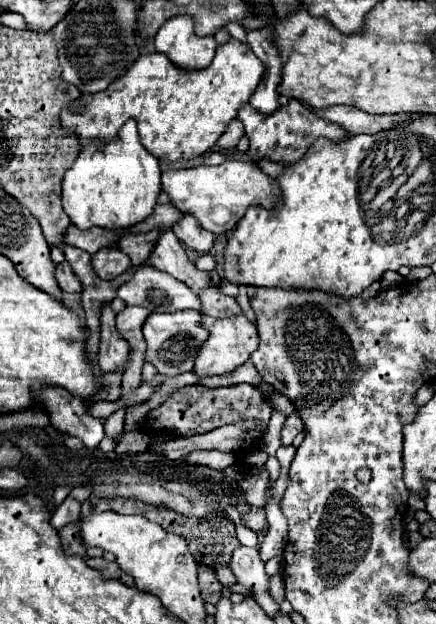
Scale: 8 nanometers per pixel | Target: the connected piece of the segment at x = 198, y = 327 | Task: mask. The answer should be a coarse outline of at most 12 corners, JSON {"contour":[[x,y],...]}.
{"contour":[[198,311],[150,313],[144,361],[192,371],[206,329]]}

